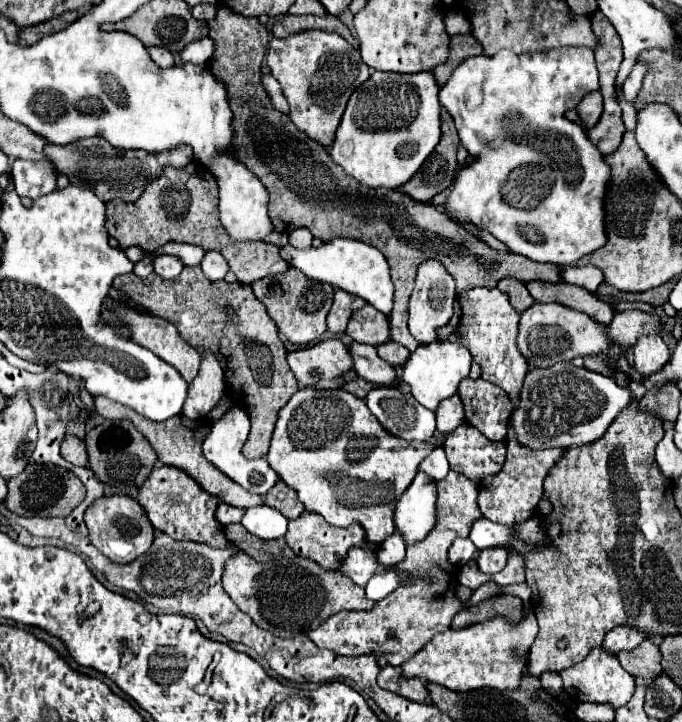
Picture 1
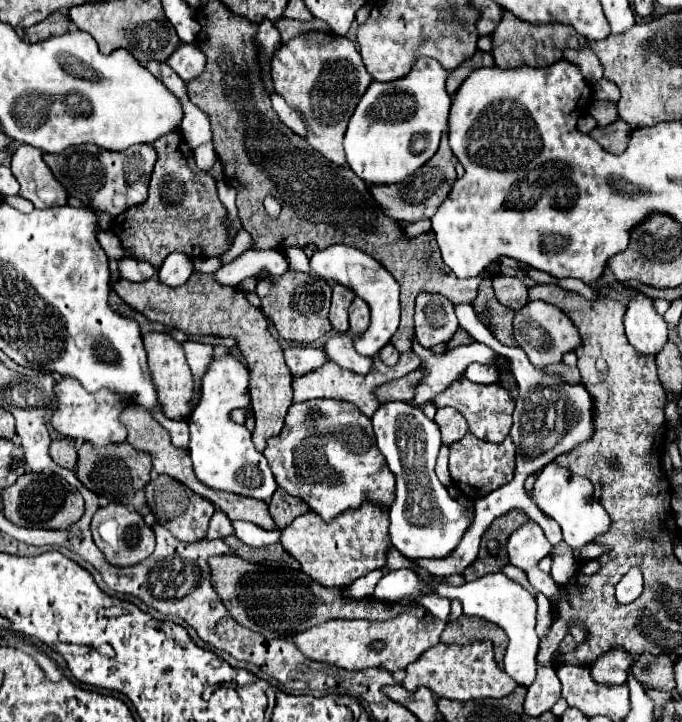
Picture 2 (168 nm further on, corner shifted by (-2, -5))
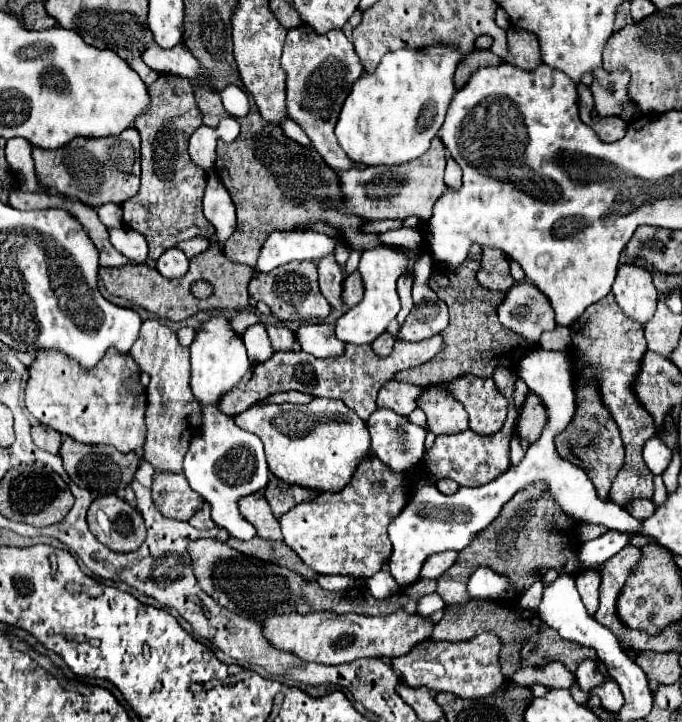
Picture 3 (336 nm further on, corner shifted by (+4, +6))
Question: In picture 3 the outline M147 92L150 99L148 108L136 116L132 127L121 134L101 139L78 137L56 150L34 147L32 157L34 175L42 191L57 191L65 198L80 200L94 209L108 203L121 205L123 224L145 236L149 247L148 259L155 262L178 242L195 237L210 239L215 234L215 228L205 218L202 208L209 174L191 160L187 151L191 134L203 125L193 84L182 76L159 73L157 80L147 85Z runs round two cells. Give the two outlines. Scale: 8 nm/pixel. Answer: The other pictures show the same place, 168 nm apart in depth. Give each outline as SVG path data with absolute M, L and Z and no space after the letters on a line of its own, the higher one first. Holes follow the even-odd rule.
M159 73L157 80L154 80L153 84L147 85L147 92L150 99L149 106L139 116L136 116L133 123L140 135L140 190L136 196L125 201L121 205L121 209L123 210L123 224L145 236L149 247L148 259L155 262L163 252L170 250L178 242L195 237L210 239L215 234L215 228L205 218L202 208L202 199L209 174L191 160L187 151L191 134L203 125L193 84L182 76Z
M134 126L101 139L78 137L56 150L34 147L32 157L38 188L57 191L94 209L108 203L123 205L140 190L140 135Z

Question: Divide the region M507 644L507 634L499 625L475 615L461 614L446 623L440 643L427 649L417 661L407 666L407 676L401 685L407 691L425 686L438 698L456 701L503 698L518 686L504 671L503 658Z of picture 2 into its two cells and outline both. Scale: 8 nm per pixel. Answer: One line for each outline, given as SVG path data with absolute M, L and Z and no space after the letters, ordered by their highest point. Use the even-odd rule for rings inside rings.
M464 615L446 623L440 642L466 645L472 641L489 640L494 645L494 653L499 668L504 668L503 658L508 644L507 634L499 625L475 615Z
M489 640L472 641L466 645L438 643L421 654L417 661L410 663L407 676L401 685L407 691L415 691L425 686L434 696L456 701L484 700L503 698L513 693L518 684L499 668L494 653L494 645Z

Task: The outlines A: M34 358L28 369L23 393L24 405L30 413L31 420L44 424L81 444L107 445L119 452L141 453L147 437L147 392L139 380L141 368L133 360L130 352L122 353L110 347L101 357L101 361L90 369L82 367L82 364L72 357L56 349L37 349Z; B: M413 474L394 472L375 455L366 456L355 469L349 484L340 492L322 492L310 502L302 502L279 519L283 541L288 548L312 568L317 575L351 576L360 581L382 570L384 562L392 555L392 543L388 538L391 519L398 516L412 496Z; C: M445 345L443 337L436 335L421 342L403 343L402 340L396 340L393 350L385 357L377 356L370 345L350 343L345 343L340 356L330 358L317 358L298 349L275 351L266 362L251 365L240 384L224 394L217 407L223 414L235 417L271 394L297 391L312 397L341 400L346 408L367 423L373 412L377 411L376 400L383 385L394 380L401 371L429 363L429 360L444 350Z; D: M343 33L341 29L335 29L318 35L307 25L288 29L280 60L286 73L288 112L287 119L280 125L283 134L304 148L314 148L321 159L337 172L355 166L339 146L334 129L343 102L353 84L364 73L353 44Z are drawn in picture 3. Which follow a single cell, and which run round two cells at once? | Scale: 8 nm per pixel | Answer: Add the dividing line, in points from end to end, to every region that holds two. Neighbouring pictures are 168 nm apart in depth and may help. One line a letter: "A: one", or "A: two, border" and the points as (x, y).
A: one
B: one
C: one
D: two, border (288, 117), (304, 131), (312, 146)

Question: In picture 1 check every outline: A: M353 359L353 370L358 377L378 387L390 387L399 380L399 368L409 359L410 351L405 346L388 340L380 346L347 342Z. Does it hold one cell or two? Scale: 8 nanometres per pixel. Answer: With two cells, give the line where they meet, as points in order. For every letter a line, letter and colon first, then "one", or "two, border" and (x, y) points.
A: two, border (376, 347), (378, 354), (398, 370)

